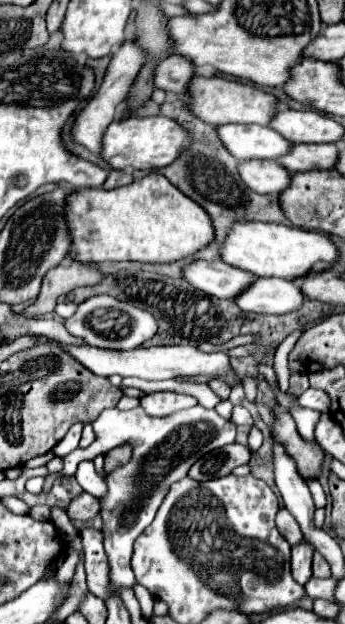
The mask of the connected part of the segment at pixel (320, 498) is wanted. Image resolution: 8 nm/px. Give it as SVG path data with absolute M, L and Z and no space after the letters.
M311 480L309 482L309 488L311 488L311 496L313 496L313 500L315 500L316 508L323 508L326 505L326 494L321 488L321 484L317 482L317 480Z

